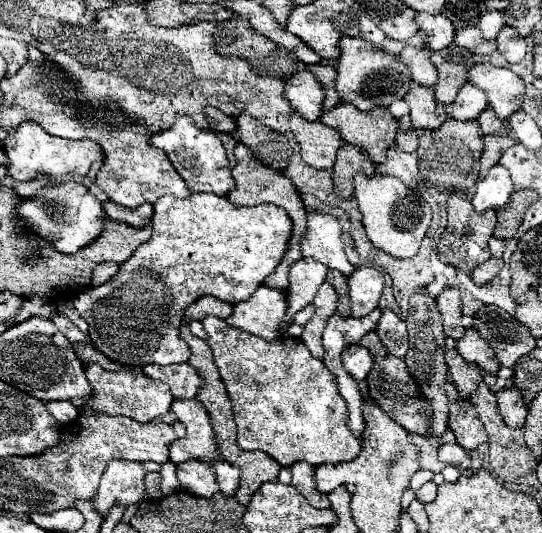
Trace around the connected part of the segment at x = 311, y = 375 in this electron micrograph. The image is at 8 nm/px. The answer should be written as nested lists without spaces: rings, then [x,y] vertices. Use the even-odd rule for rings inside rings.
[[[216,316],[204,318],[202,326],[208,334],[206,344],[214,354],[216,368],[234,368],[234,380],[250,380],[250,410],[242,408],[242,412],[236,412],[238,444],[242,450],[262,450],[282,466],[292,466],[298,460],[306,460],[312,466],[340,464],[358,456],[362,444],[346,428],[346,402],[336,390],[334,376],[322,364],[322,360],[312,358],[302,340],[282,336],[276,342],[266,342],[240,328],[228,326]]]

